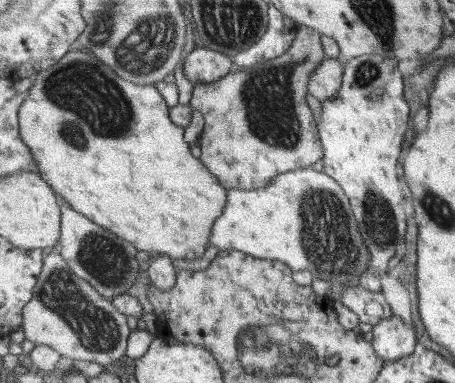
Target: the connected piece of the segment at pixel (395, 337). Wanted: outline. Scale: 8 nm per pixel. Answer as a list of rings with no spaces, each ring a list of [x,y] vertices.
[[[402,317],[382,320],[373,327],[373,345],[376,353],[386,361],[396,361],[419,351],[416,328],[409,326]]]

